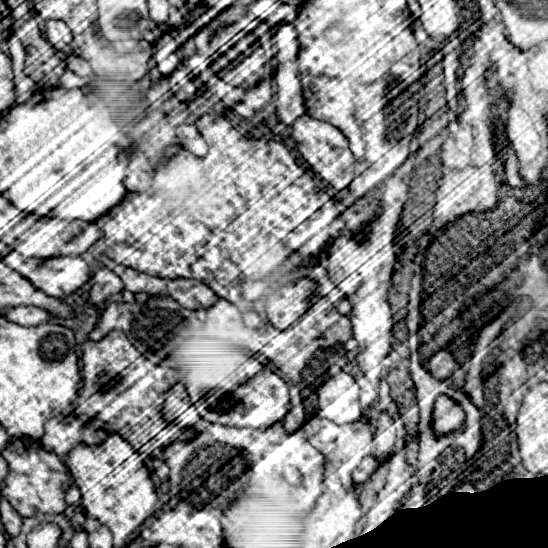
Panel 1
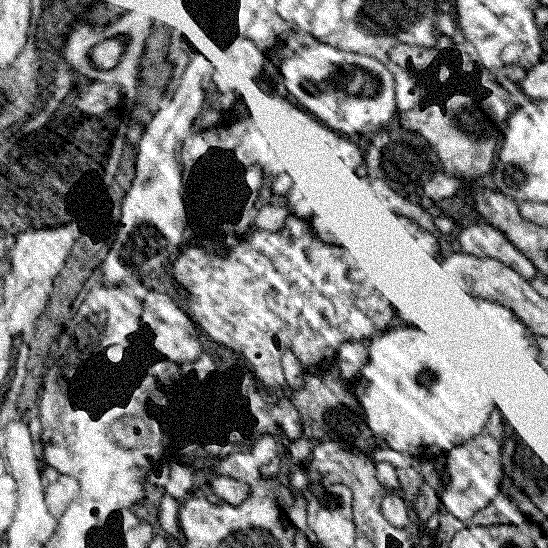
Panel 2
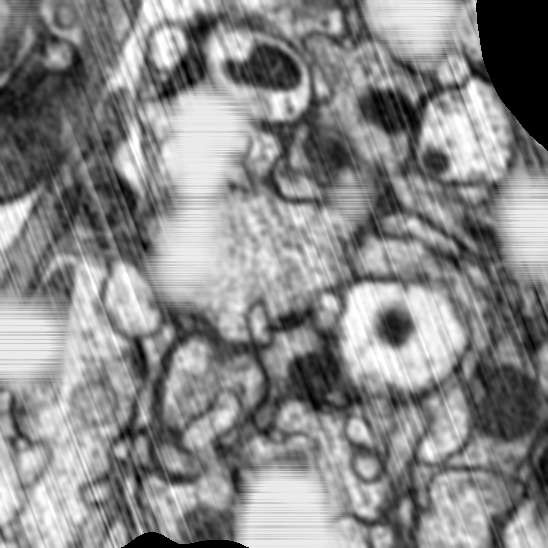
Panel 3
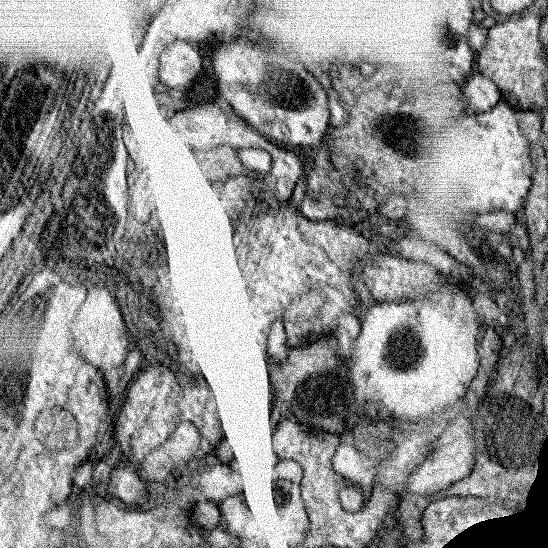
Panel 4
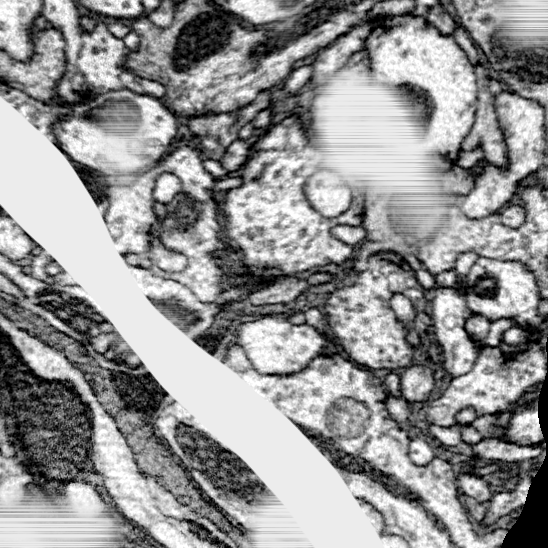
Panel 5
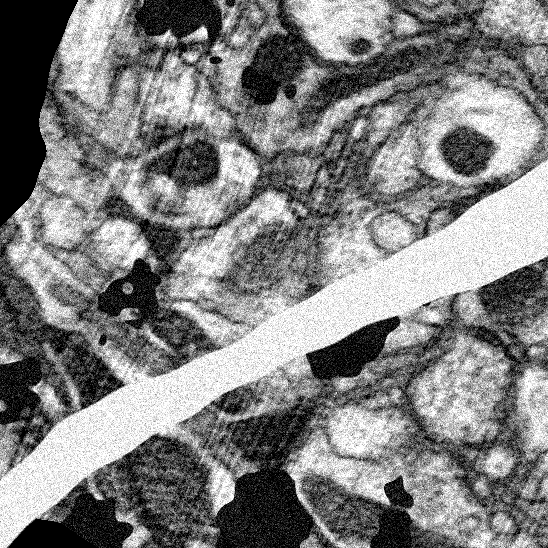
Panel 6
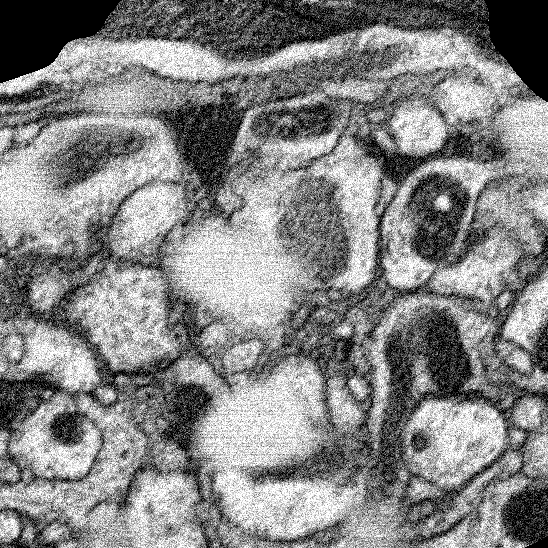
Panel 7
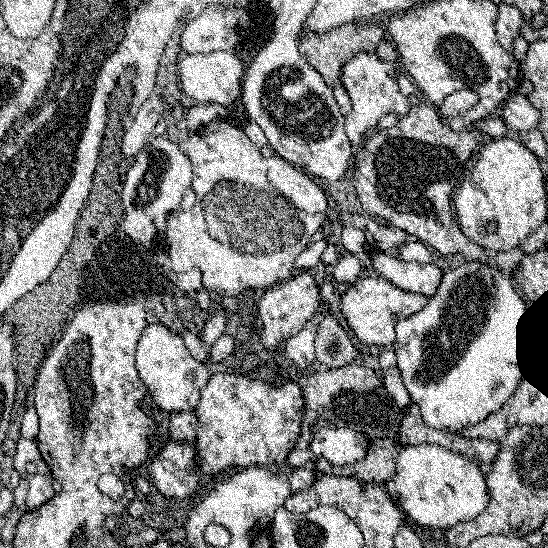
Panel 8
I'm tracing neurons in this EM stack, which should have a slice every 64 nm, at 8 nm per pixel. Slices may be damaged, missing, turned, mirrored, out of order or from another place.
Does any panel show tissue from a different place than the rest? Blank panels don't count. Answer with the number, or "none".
none

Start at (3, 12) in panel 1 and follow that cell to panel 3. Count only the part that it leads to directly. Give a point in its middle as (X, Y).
(509, 414)

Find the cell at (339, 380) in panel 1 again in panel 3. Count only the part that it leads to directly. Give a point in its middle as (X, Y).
(169, 46)

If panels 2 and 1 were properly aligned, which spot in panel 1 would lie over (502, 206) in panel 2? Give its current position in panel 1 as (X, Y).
(57, 314)

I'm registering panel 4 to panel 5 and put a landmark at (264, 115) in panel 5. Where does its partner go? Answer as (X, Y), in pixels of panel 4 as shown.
(354, 219)

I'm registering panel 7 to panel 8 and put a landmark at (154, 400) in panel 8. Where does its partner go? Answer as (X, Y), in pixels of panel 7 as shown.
(106, 228)

